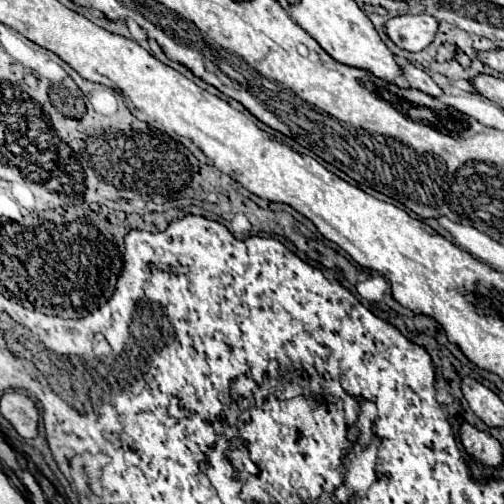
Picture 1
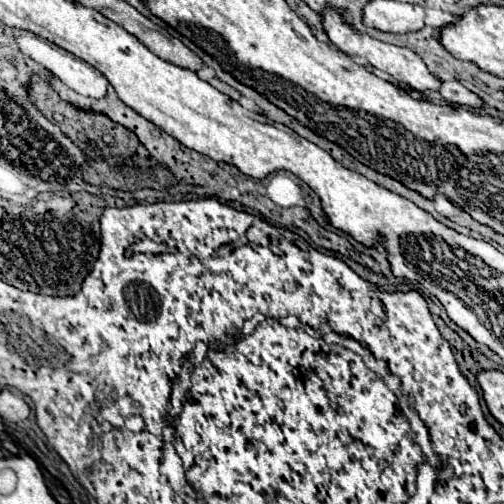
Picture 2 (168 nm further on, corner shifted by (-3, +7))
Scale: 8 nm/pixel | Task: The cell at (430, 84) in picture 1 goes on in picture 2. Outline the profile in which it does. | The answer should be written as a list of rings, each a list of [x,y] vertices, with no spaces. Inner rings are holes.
[[[444,80],[440,94],[450,104],[460,104],[460,106],[470,106],[470,108],[482,108],[484,106],[482,98],[478,94],[470,92],[468,88],[464,88],[458,80]]]

